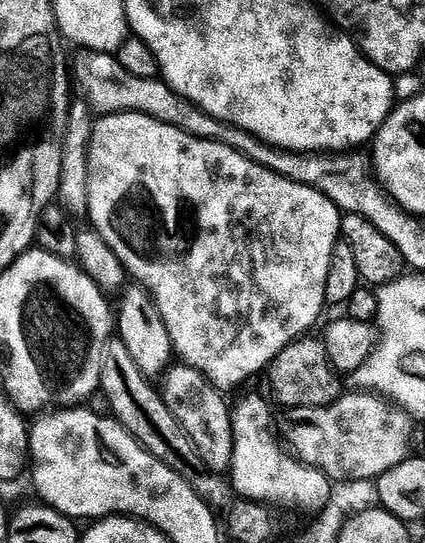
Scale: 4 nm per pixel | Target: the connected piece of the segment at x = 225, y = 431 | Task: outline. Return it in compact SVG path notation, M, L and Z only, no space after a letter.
M175 363L162 374L161 392L163 402L182 425L187 437L195 447L204 464L213 472L226 474L231 468L233 457L233 427L231 426L232 406L222 392L205 379L193 367Z

